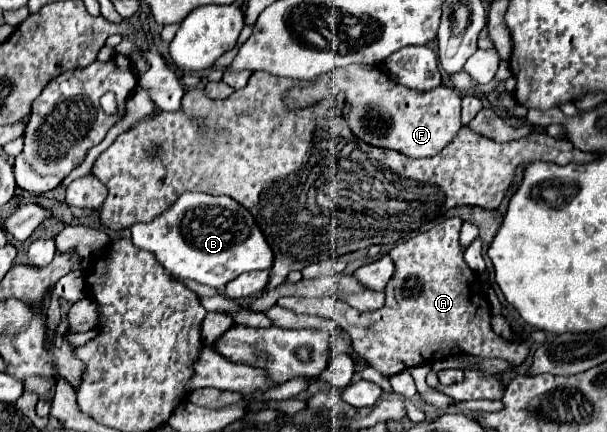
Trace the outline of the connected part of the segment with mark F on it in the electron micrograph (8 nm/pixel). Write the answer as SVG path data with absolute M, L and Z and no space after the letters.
M357 64L321 76L321 80L313 84L313 88L308 86L290 89L287 92L287 102L291 108L299 108L311 104L313 100L321 100L331 94L335 96L341 90L347 98L345 118L349 120L349 126L355 132L355 136L373 146L399 150L411 158L435 156L449 142L453 142L453 138L463 128L459 110L461 96L453 88L439 86L429 92L417 92L407 86L399 86L381 70Z

